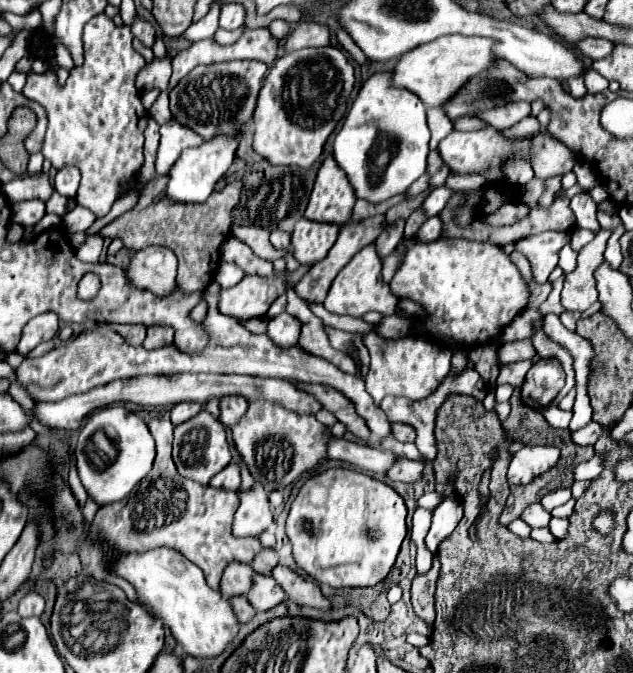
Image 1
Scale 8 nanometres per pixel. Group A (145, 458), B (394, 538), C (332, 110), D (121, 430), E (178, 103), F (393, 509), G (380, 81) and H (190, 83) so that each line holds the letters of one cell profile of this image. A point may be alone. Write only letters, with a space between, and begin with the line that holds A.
A D
B F
C
E H
G

